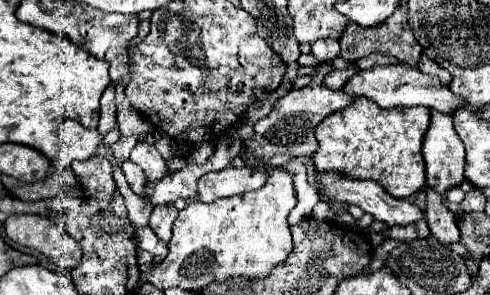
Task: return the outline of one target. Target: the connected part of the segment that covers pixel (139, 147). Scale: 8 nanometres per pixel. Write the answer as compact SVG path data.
M144 140L136 144L130 154L130 160L144 170L148 182L158 182L162 176L166 176L166 162L156 152L156 148Z

